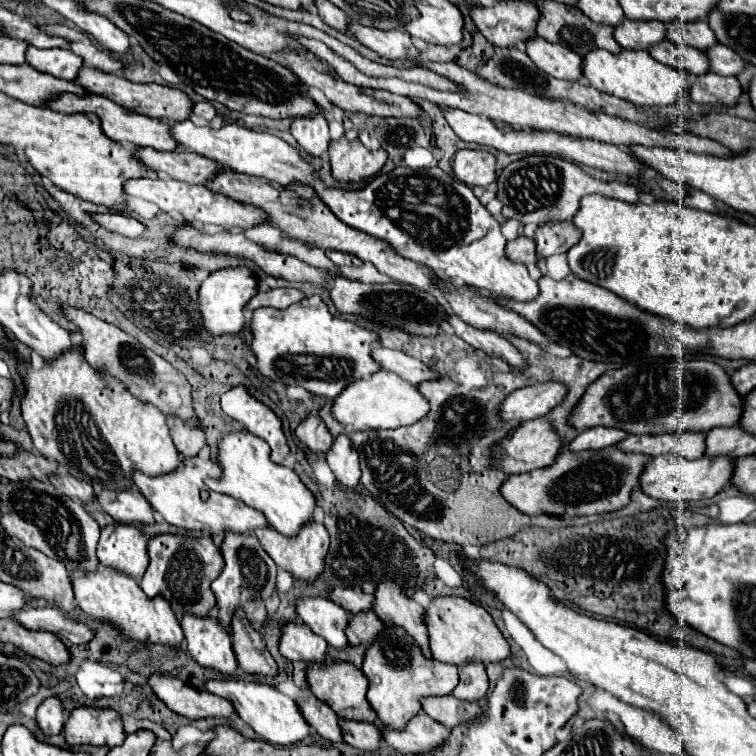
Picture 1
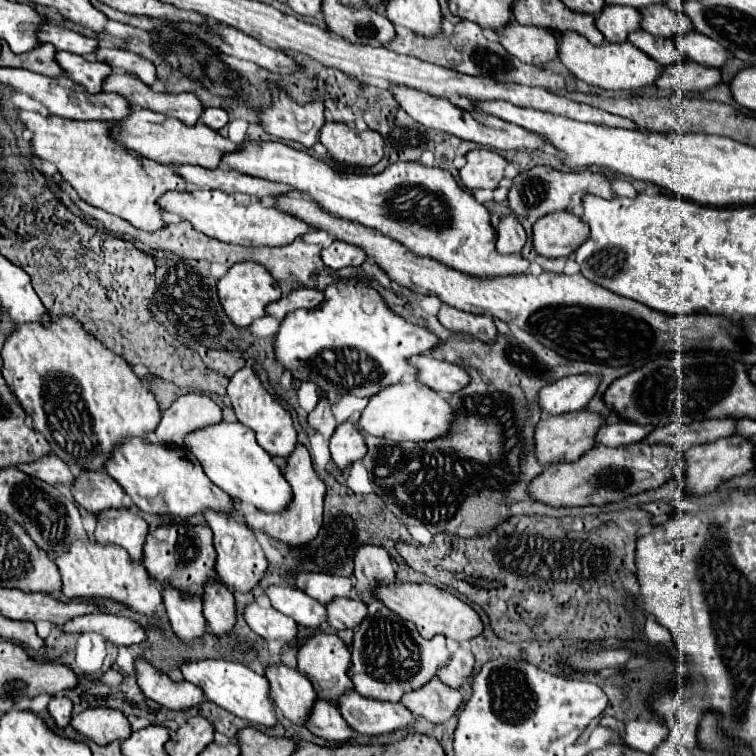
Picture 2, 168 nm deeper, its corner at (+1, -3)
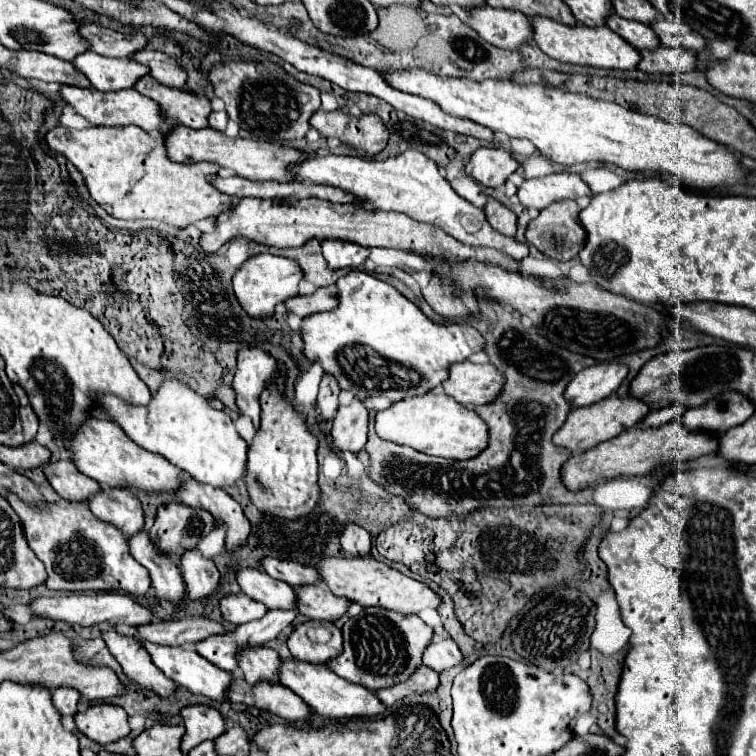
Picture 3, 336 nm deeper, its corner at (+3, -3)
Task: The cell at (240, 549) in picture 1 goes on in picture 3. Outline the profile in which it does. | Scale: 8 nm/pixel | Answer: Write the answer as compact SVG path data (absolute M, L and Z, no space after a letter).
M188 480L188 488L180 492L180 500L190 508L200 508L212 514L216 524L226 526L226 550L234 552L248 542L250 522L242 512L242 506L220 488Z

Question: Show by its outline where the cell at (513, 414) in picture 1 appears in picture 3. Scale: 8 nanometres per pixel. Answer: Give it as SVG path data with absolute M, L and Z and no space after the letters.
M596 364L580 370L566 386L564 398L572 408L590 406L610 396L626 378L628 368L620 364Z

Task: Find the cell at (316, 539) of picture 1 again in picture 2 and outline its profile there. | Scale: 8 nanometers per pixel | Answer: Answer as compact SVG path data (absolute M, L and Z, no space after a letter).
M298 444L296 450L286 458L286 466L282 468L282 474L292 488L290 506L286 506L282 512L276 512L276 514L262 512L258 508L250 508L244 514L244 518L246 518L246 524L250 524L250 528L266 532L266 534L290 544L290 546L300 546L300 544L310 542L322 526L322 502L324 502L324 494L326 494L326 484L314 472L310 452L304 444Z

